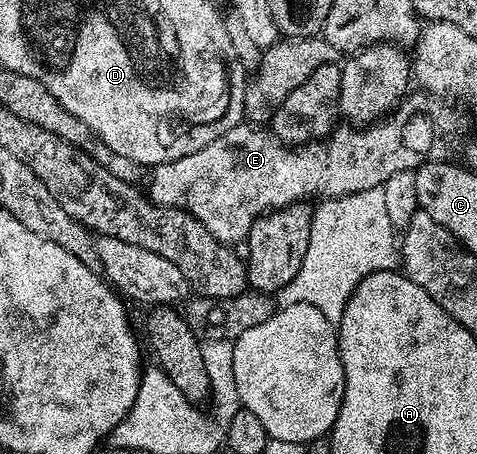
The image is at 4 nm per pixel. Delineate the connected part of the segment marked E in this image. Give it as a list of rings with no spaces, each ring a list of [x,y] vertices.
[[[424,89],[414,90],[412,93],[406,94],[405,98],[393,108],[392,112],[365,126],[361,125],[338,125],[333,128],[331,134],[324,141],[314,141],[301,146],[286,145],[277,140],[277,136],[272,130],[263,128],[261,125],[254,125],[249,121],[242,121],[236,127],[227,129],[227,133],[223,133],[223,137],[215,137],[215,141],[211,141],[211,145],[203,145],[203,149],[199,149],[199,153],[187,153],[187,157],[179,157],[170,163],[159,163],[152,168],[153,176],[149,179],[149,188],[147,194],[153,203],[157,203],[161,207],[178,207],[181,211],[191,213],[196,217],[207,229],[207,233],[211,233],[211,237],[215,237],[220,243],[228,243],[230,245],[244,244],[249,237],[249,230],[256,219],[260,219],[262,215],[279,207],[289,207],[293,203],[299,203],[308,200],[308,195],[313,201],[324,201],[326,199],[338,199],[344,195],[351,193],[359,193],[363,189],[373,189],[380,187],[387,181],[387,177],[391,177],[391,173],[399,173],[400,171],[414,172],[418,167],[430,161],[445,161],[450,158],[449,142],[453,139],[453,134],[461,127],[461,119],[448,107],[446,100],[441,97],[431,97],[430,92]]]

